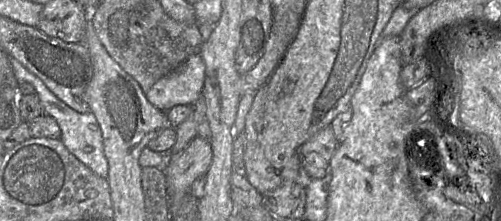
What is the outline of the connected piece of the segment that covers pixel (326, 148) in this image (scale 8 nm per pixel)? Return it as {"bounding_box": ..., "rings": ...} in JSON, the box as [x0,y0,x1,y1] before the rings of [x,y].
{"bounding_box":[300,125,337,168],"rings":[[[329,125],[301,145],[300,155],[303,162],[316,167],[329,168],[330,160],[336,148],[337,140]]]}

